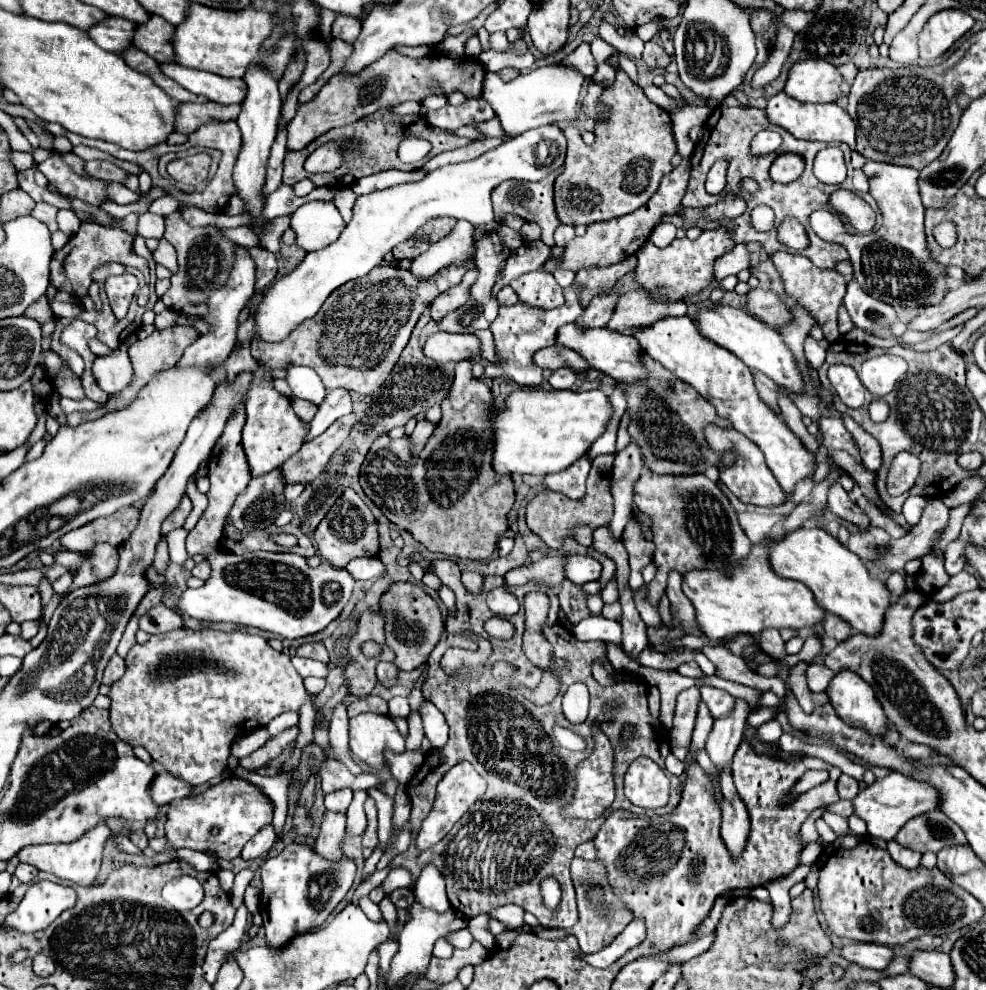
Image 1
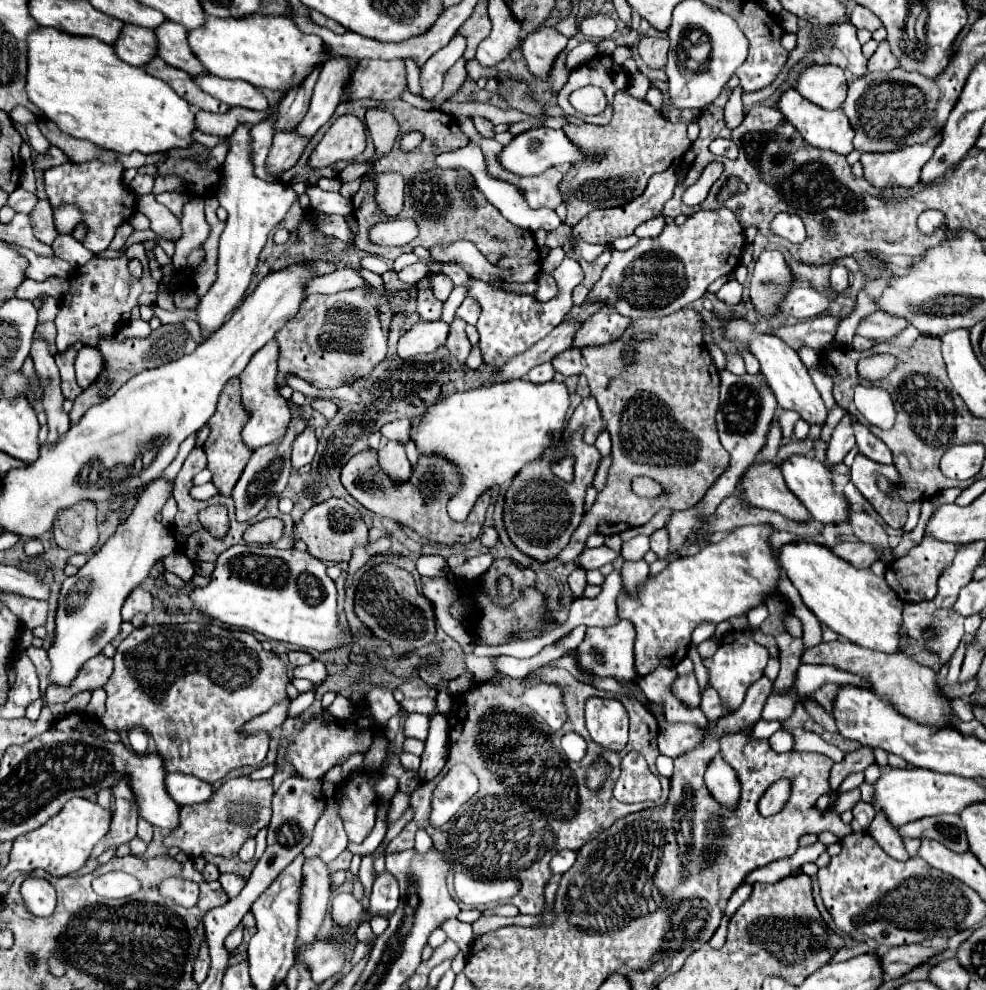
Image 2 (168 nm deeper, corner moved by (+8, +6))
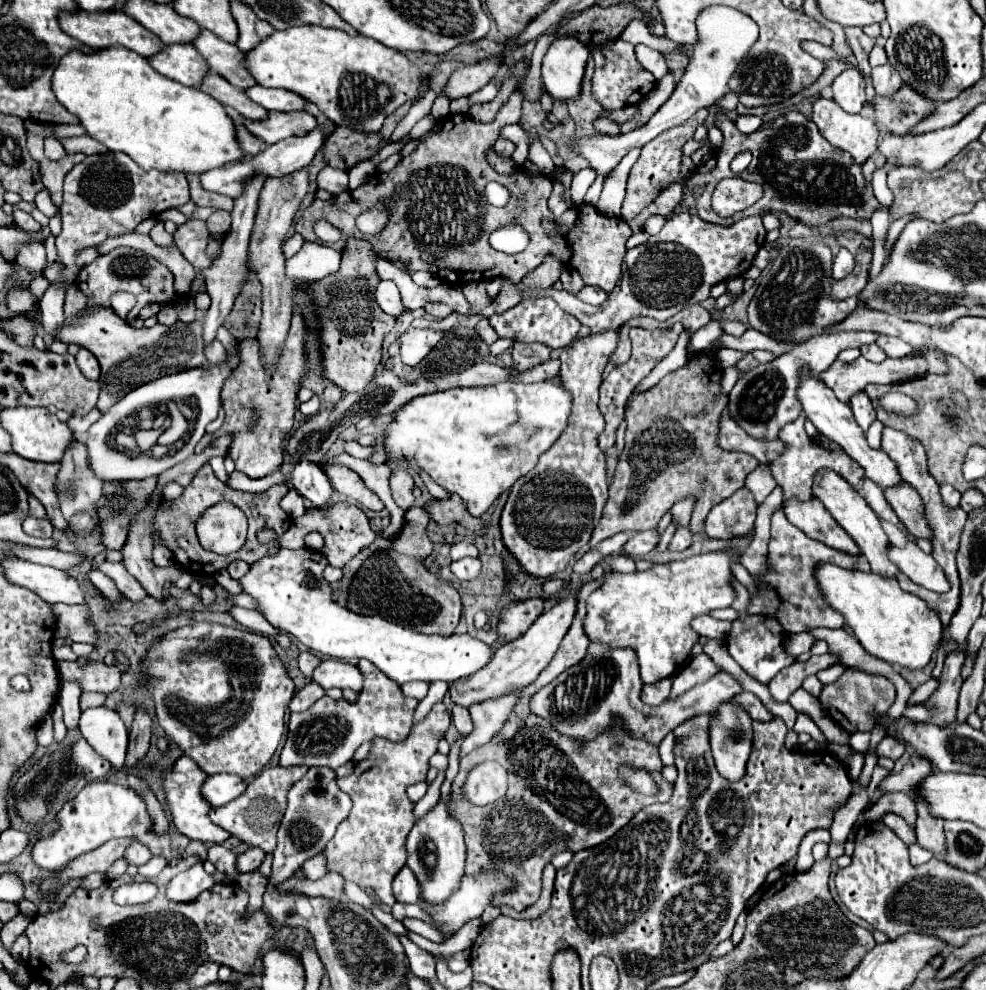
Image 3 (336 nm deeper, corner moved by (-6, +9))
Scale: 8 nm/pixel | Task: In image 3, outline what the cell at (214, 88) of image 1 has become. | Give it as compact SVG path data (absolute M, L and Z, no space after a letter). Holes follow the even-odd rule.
M252 86L246 90L246 94L256 104L274 112L296 112L296 110L304 110L306 106L306 100L290 90L280 90L280 88L272 90L266 86Z

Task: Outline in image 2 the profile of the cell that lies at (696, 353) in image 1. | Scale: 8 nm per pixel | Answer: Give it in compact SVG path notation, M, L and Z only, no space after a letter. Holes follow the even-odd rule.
M792 455L790 459L782 461L778 467L782 471L786 487L792 489L792 493L802 501L802 505L810 511L810 515L816 521L826 523L826 525L848 521L848 501L842 493L836 493L834 483L832 483L832 473L824 467L824 463L806 455Z

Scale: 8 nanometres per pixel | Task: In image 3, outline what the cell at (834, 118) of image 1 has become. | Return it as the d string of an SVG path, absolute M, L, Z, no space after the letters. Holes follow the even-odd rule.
M818 98L812 120L834 148L848 152L856 164L864 164L878 148L878 126L860 114L844 112L834 100Z

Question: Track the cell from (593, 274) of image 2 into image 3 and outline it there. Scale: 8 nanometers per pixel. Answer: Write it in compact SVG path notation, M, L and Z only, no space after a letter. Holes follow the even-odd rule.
M516 90L510 94L508 102L498 110L496 118L490 122L490 124L480 124L480 122L474 122L470 116L466 114L450 114L448 118L444 118L440 122L440 132L434 134L434 136L428 136L424 142L420 142L418 150L414 150L410 156L402 158L398 162L398 166L394 168L394 172L388 174L388 180L386 180L386 172L376 172L370 176L370 180L360 186L356 192L352 194L340 194L338 200L324 200L324 202L312 202L310 208L306 208L302 212L302 216L298 218L296 222L296 232L304 238L304 242L318 242L322 244L322 240L314 234L314 222L324 218L328 220L330 224L334 224L340 232L342 232L342 238L334 244L328 244L336 250L340 250L344 246L344 240L354 236L356 234L356 226L354 226L354 220L358 214L362 214L364 210L368 210L372 204L376 204L378 198L386 198L392 202L392 218L386 226L386 230L382 234L376 234L374 236L374 250L376 254L380 254L380 258L388 258L388 260L394 260L394 262L402 262L406 264L408 268L412 270L430 270L434 276L438 276L440 280L452 284L452 286L462 286L470 280L474 282L486 282L486 280L492 280L492 278L508 278L510 282L520 282L528 272L532 272L534 268L538 268L546 256L554 256L558 258L564 266L568 268L574 268L578 270L578 274L582 276L584 284L592 284L592 286L598 286L602 288L604 292L612 292L616 282L620 280L620 270L622 270L622 260L624 260L624 254L626 254L626 240L630 238L632 230L628 228L628 224L622 220L622 218L610 218L610 216L604 216L600 214L594 206L590 204L578 204L574 210L568 210L566 216L550 216L550 210L546 206L546 200L550 196L550 190L552 190L552 180L546 176L536 176L536 178L530 178L528 180L528 174L524 172L524 168L516 168L514 176L506 176L506 174L498 174L494 168L490 168L490 164L486 164L486 152L494 146L494 142L498 140L500 136L500 130L506 126L506 124L518 124L520 122L520 116L522 116L522 94ZM490 180L496 180L500 184L504 184L510 194L512 194L512 200L508 206L504 208L494 208L492 204L486 202L486 196L484 196L484 186L490 182ZM396 186L402 186L404 190L400 192L400 198L392 198ZM518 196L526 196L526 202L528 206L522 206L520 200L516 200ZM542 220L554 220L560 228L558 234L546 234L544 228L542 228ZM506 224L518 224L522 226L528 236L530 236L530 244L526 246L524 252L520 254L504 254L504 252L496 252L490 244L488 244L488 236L506 226Z

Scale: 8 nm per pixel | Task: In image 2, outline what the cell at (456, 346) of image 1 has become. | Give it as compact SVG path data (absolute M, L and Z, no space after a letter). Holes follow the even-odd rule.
M420 321L398 341L398 357L408 359L420 353L432 353L446 345L450 325L444 321Z

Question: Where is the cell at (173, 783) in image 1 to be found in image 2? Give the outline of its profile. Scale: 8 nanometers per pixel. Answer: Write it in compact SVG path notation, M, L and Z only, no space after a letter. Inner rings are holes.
M166 773L164 785L168 795L178 805L194 805L208 801L212 795L212 785L186 773Z

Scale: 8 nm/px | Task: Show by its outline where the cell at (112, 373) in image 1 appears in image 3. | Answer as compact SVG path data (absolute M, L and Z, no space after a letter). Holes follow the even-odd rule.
M80 348L80 350L76 352L76 364L78 364L80 372L82 372L86 378L92 378L92 380L98 380L98 378L100 378L98 360L96 360L94 354L88 352L86 348Z

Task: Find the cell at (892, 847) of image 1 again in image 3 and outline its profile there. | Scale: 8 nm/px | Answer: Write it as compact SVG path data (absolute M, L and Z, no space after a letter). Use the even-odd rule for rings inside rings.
M912 844L912 846L910 846L910 864L920 866L920 864L928 862L930 858L932 858L932 854L926 852L922 846L918 846L918 844Z

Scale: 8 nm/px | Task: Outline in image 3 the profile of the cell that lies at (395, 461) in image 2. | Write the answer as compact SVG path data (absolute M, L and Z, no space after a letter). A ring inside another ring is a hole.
M398 466L390 478L390 488L392 488L392 496L396 500L396 504L402 508L402 510L408 510L412 504L414 504L414 496L412 496L412 476L406 468Z

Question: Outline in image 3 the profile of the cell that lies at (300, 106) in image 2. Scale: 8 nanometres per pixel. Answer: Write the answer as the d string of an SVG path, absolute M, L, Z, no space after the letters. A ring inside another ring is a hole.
M270 112L266 120L254 122L246 120L244 126L258 138L262 138L266 144L276 144L288 136L304 136L306 132L312 132L316 128L316 118L302 112Z

